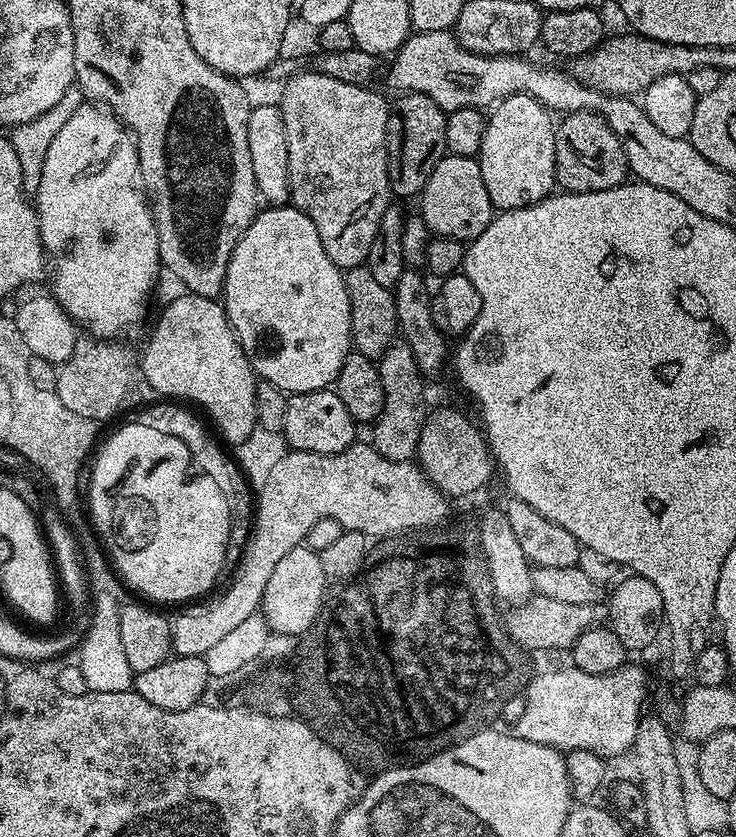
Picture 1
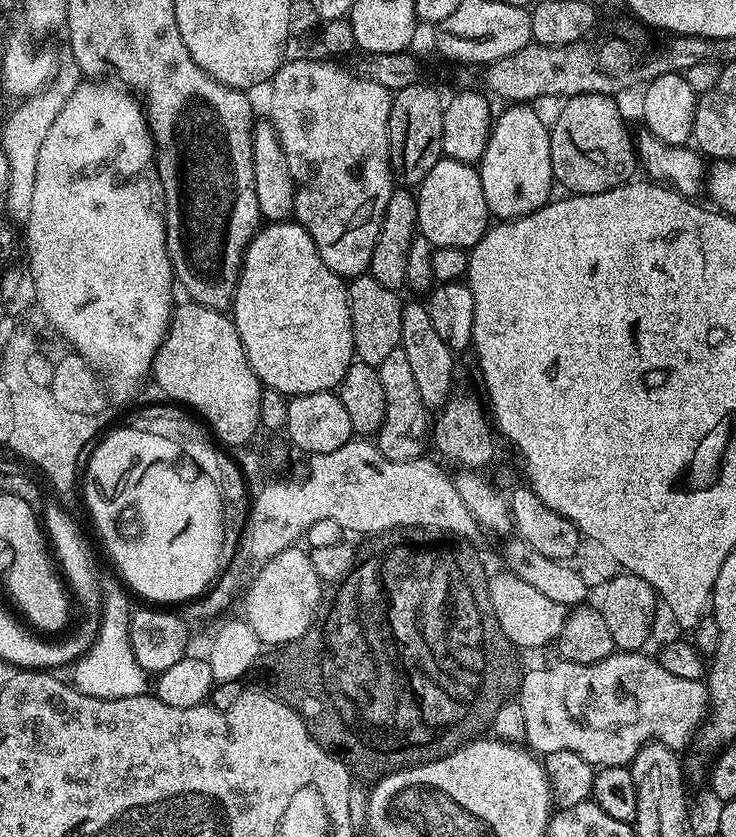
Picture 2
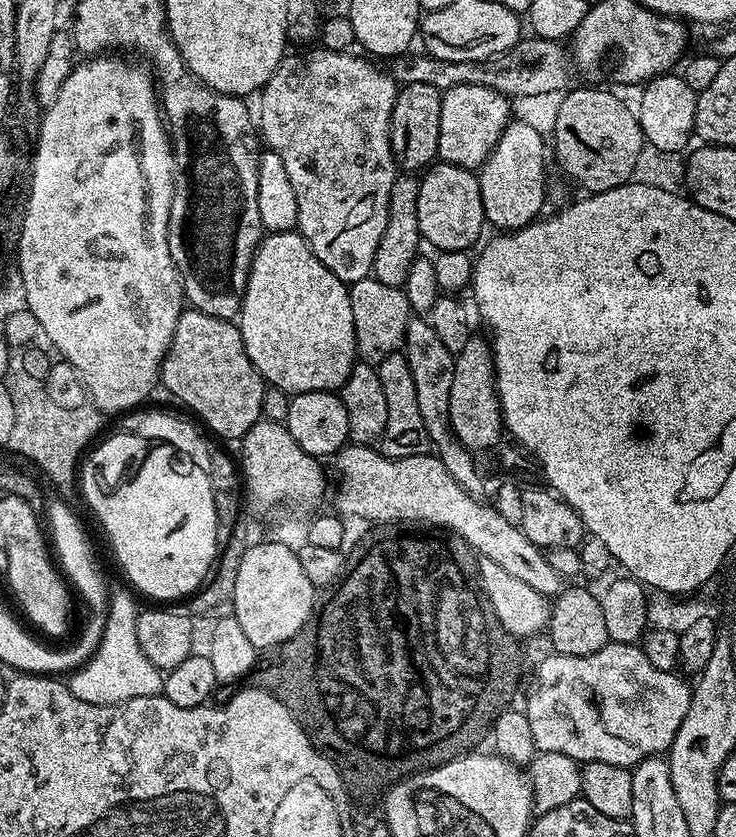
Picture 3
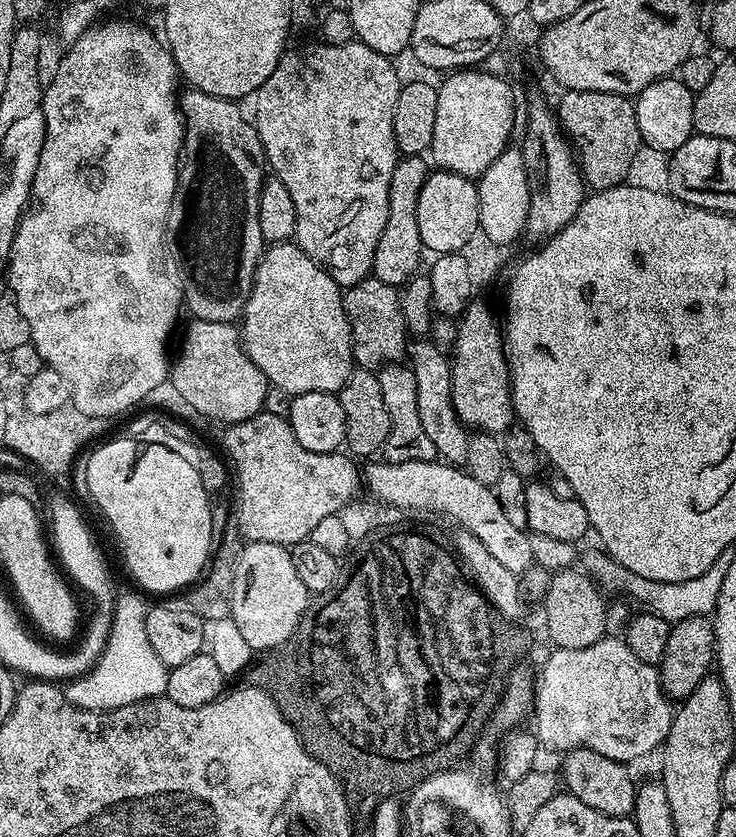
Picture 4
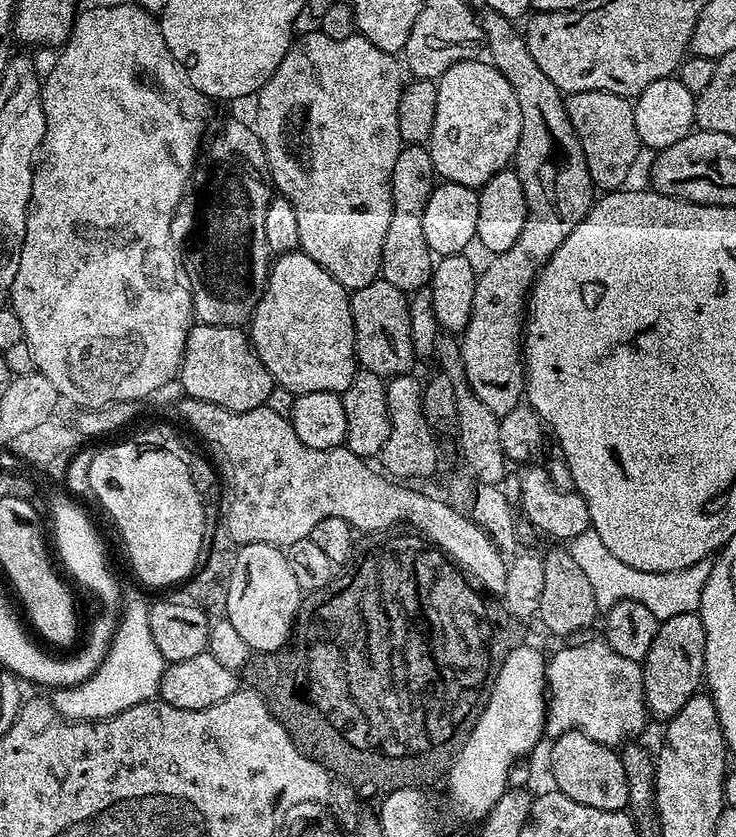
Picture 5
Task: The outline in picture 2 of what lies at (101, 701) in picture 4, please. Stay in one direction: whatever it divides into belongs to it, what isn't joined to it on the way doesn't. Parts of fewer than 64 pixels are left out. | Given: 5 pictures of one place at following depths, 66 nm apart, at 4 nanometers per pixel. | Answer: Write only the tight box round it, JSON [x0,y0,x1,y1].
[71,588,149,698]

